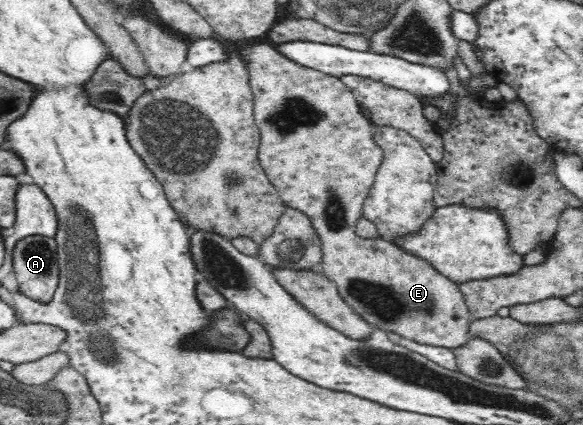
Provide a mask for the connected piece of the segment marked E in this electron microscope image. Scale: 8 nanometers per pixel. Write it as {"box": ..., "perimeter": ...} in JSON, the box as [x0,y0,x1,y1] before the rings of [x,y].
{"box":[240,43,473,350],"perimeter":[[[267,43],[253,44],[240,52],[248,70],[254,119],[260,130],[259,160],[269,180],[277,186],[280,199],[287,207],[305,214],[319,235],[322,244],[320,269],[335,283],[343,301],[368,324],[385,332],[395,332],[406,340],[451,350],[463,346],[470,338],[469,326],[473,319],[459,285],[393,242],[379,236],[361,238],[355,233],[357,221],[363,217],[363,202],[383,160],[383,149],[375,143],[375,124],[363,117],[359,101],[349,87],[341,78],[327,76],[289,60]]]}

